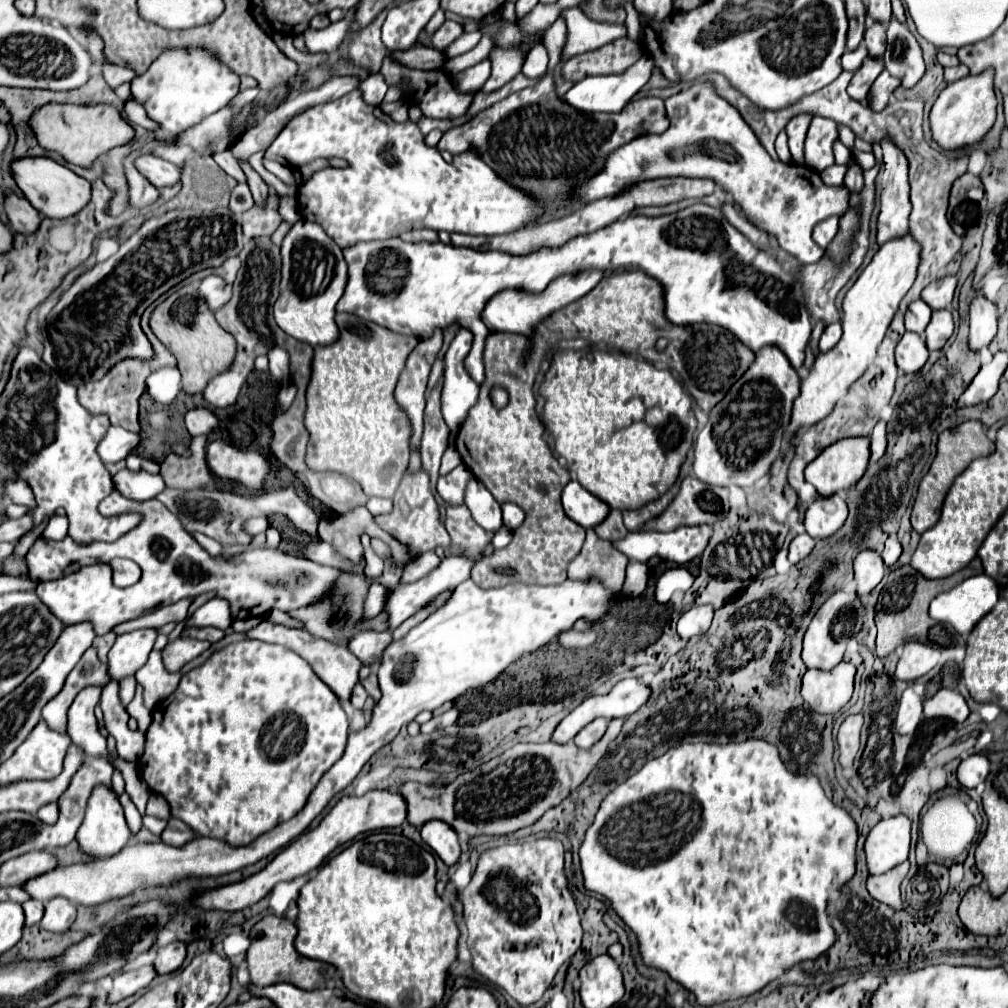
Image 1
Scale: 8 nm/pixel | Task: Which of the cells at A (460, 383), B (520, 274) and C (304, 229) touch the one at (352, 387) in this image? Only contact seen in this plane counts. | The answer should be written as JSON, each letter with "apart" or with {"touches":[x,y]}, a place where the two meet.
{"A":"apart","B":{"touches":[378,324]},"C":{"touches":[336,338]}}

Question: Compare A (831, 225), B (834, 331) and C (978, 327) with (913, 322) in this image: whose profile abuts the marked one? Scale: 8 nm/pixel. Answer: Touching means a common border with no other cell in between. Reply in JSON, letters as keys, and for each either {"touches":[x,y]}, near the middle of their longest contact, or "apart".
{"A":"apart","B":"apart","C":"apart"}

